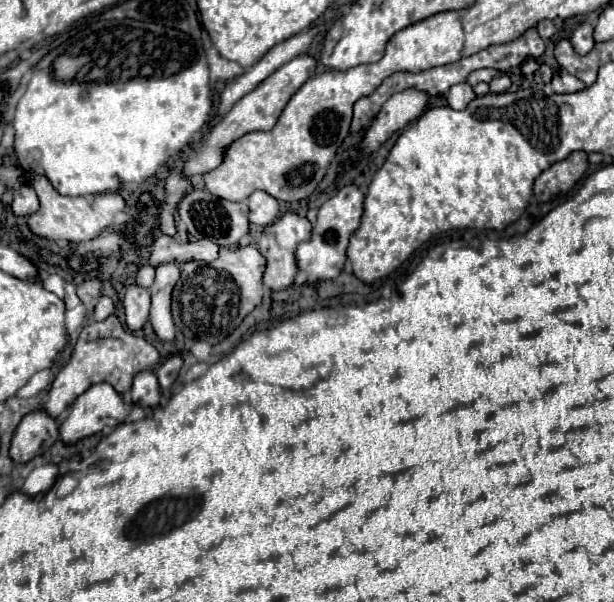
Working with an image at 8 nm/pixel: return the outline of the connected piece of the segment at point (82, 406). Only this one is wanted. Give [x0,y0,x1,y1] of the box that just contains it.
[59,384,135,444]

